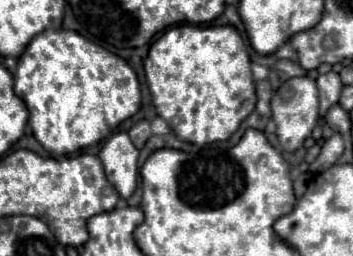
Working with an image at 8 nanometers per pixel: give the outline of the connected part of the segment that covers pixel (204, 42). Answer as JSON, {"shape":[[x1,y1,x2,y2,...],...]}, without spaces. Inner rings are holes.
{"shape":[[175,25,167,29,149,49,145,59,145,75,157,113,167,121,177,139,193,145,227,141,257,103,249,53,241,35,231,25]]}

